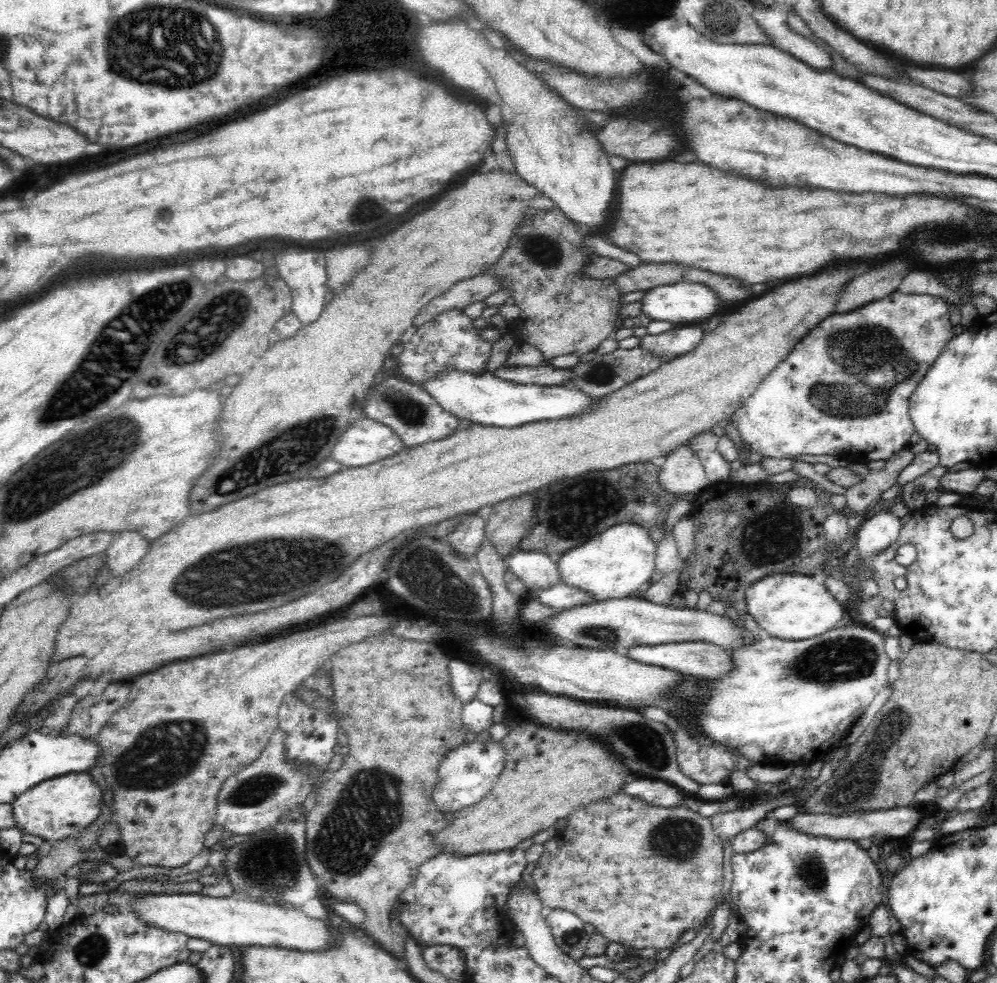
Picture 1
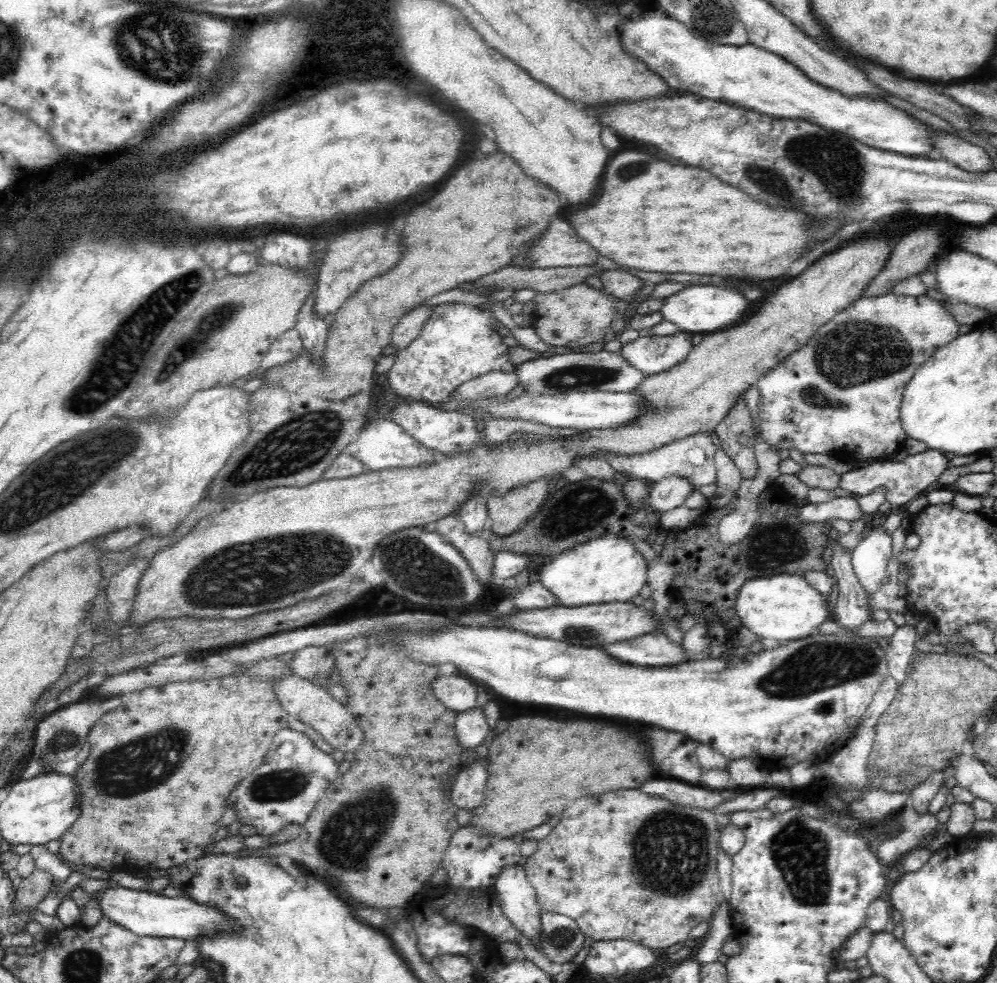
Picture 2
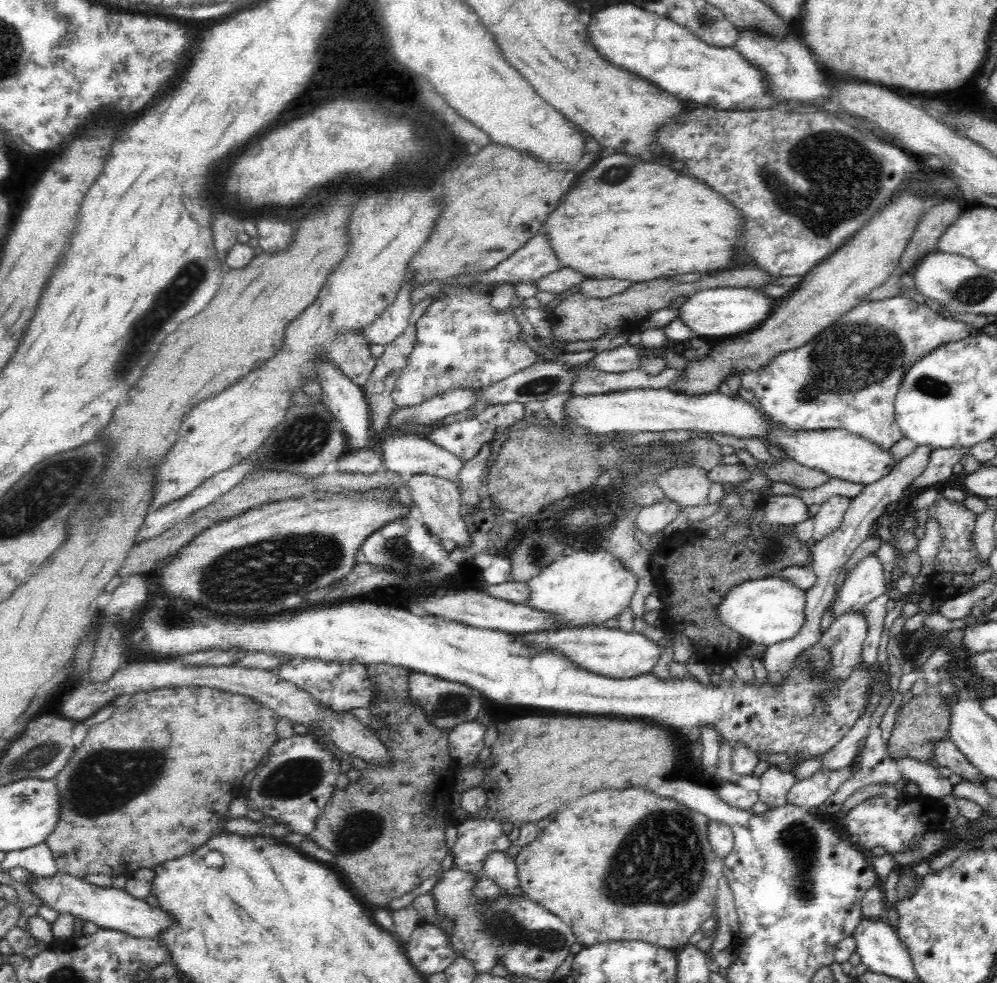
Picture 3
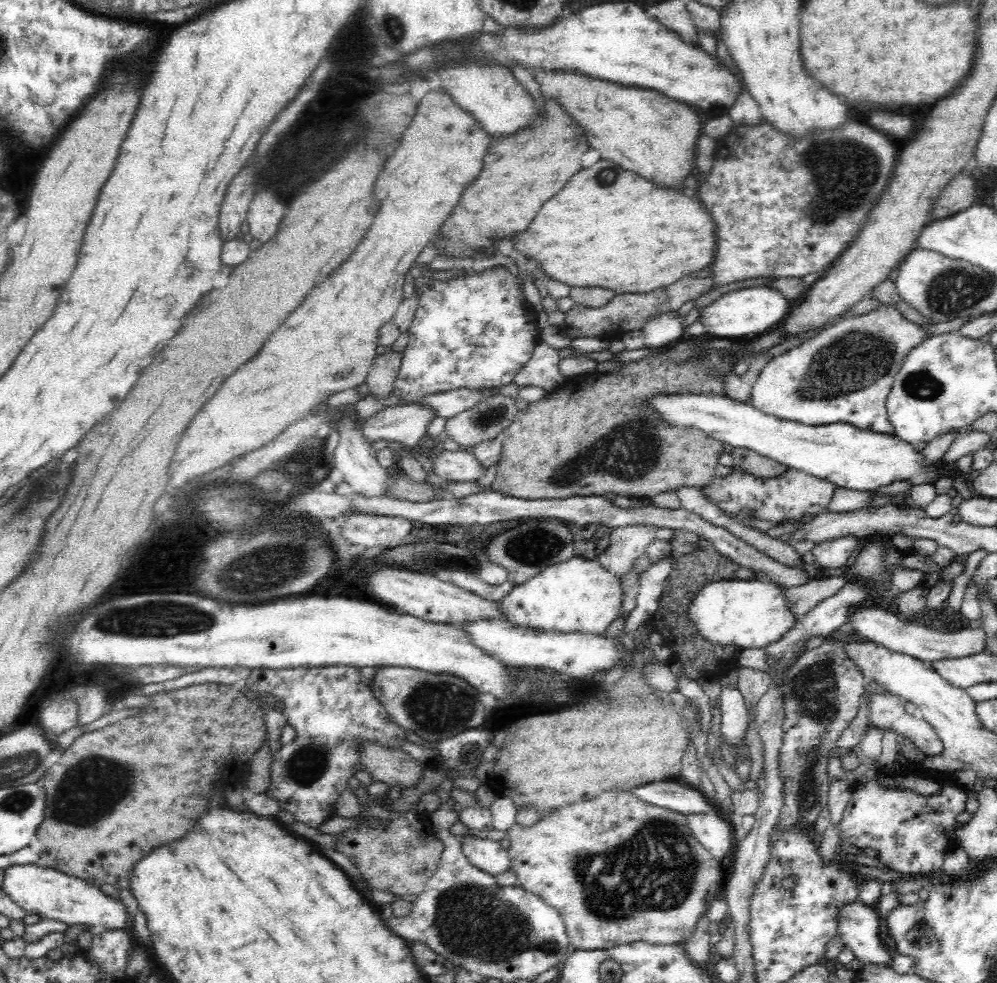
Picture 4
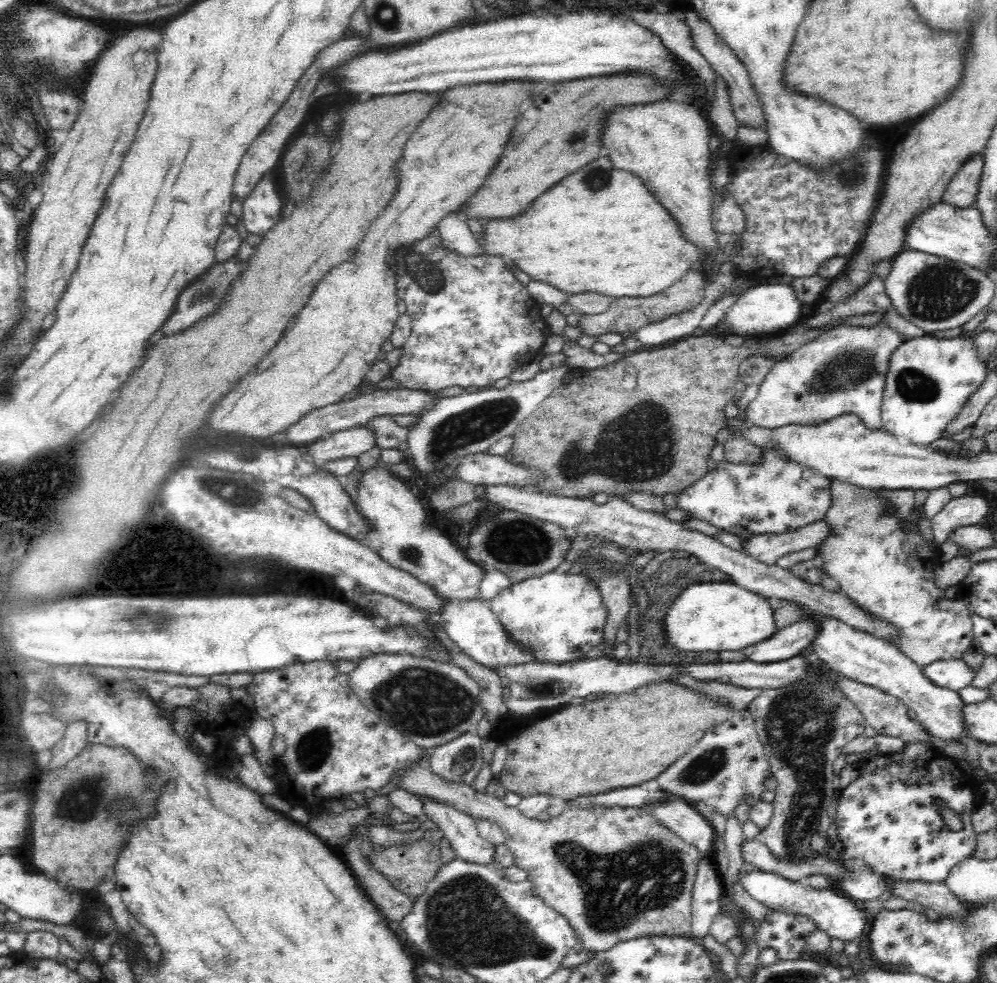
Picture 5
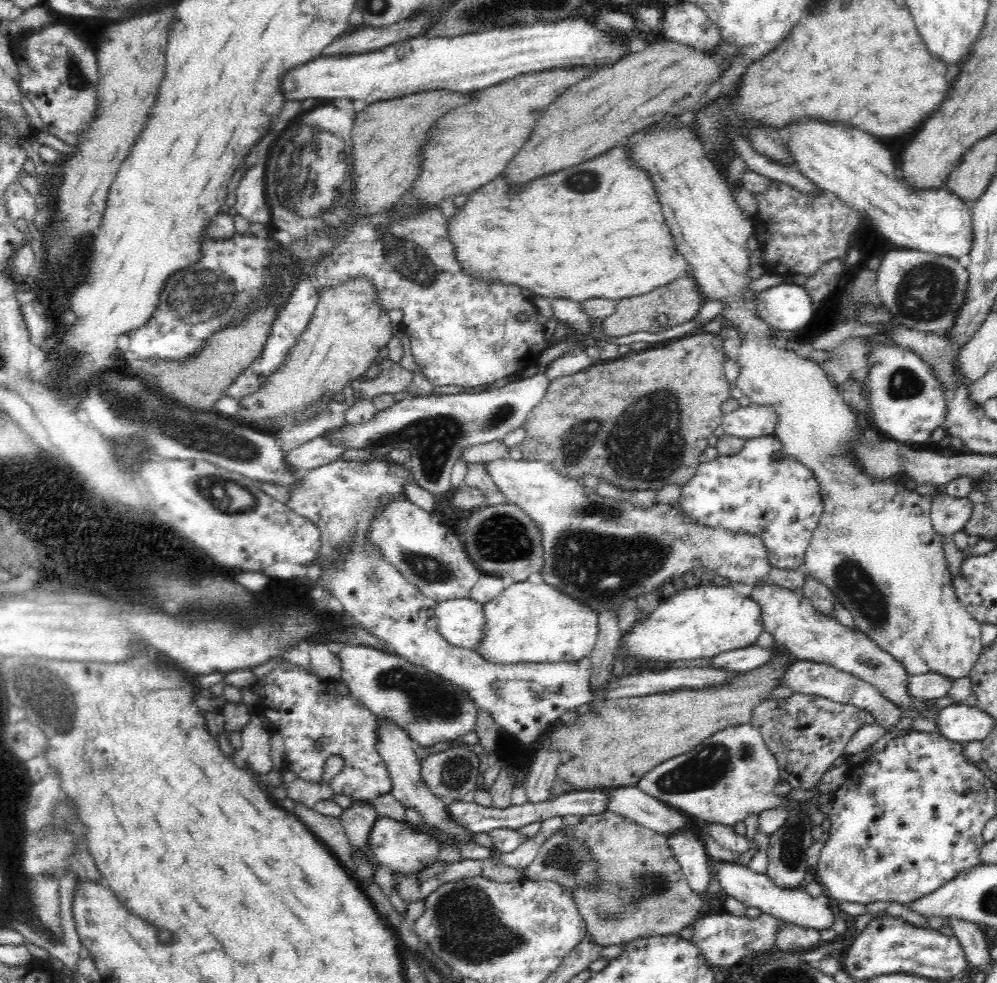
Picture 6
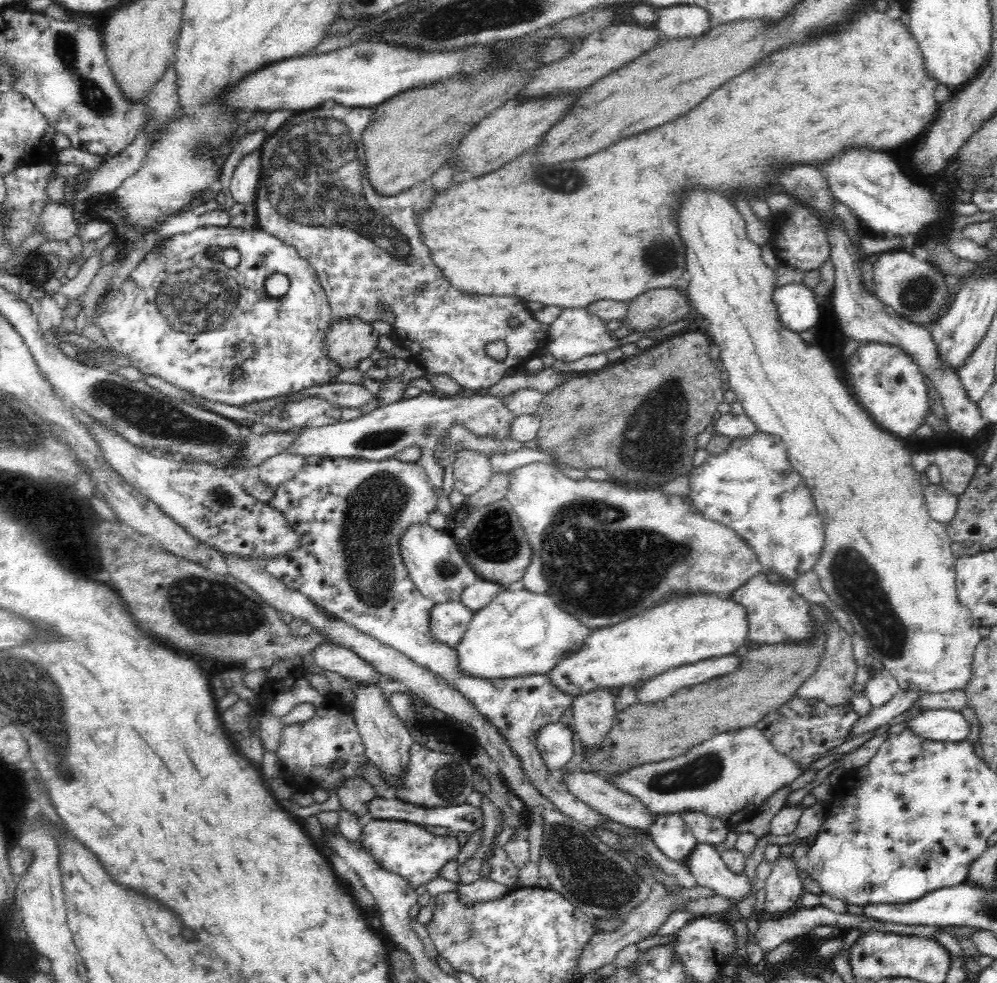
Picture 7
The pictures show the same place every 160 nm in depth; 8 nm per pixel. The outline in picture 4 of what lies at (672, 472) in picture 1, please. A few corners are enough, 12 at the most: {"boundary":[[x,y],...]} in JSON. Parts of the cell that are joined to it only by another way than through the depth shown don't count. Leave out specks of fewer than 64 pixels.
{"boundary":[[643,525],[616,528],[598,556],[616,576],[634,571],[654,538],[670,541],[674,529]]}

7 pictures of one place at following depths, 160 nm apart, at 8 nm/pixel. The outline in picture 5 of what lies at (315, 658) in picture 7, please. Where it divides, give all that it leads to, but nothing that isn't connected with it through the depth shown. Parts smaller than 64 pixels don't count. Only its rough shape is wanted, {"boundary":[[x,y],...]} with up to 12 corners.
{"boundary":[[368,654],[348,674],[366,710],[421,749],[476,733],[458,665]]}

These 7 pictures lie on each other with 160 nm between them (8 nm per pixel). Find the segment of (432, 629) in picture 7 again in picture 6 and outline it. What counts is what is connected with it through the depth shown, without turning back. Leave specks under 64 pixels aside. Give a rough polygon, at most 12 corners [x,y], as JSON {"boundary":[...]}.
{"boundary":[[468,598],[436,604],[446,642],[472,650],[484,636],[482,605]]}

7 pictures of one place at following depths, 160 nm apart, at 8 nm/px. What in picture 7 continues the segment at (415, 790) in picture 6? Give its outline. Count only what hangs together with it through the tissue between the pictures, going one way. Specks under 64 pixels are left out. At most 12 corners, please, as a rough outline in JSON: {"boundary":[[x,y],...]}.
{"boundary":[[352,683],[348,709],[367,760],[396,782],[412,735],[377,683]]}

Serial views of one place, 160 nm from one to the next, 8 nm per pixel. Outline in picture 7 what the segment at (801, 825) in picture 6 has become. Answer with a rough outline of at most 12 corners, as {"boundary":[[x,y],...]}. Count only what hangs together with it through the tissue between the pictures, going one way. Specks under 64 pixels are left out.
{"boundary":[[779,856],[765,880],[759,920],[798,908],[805,890],[792,857]]}

